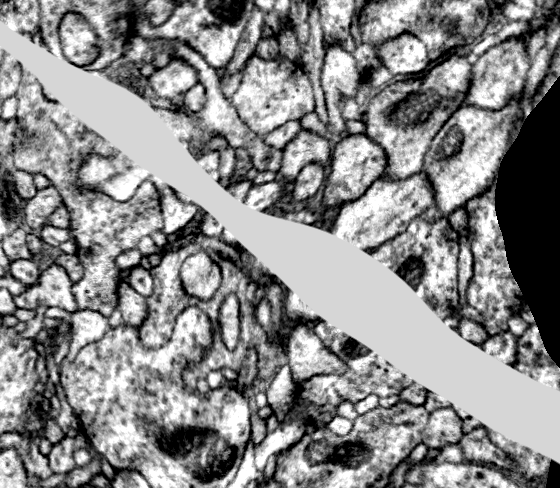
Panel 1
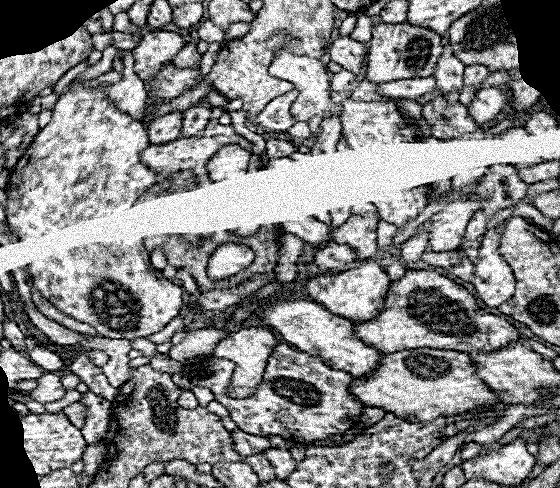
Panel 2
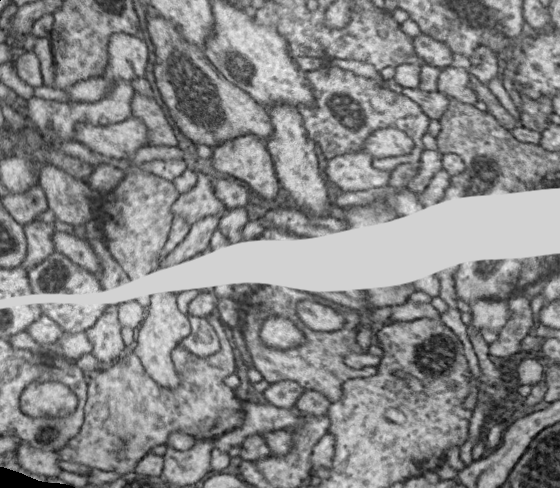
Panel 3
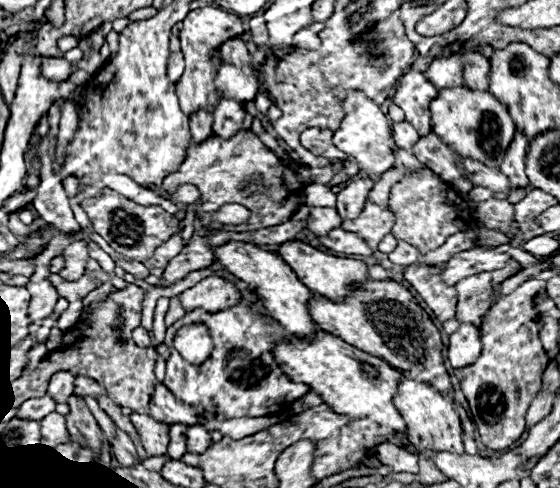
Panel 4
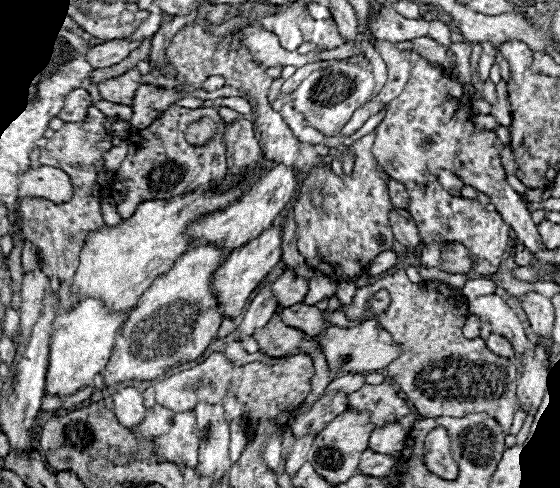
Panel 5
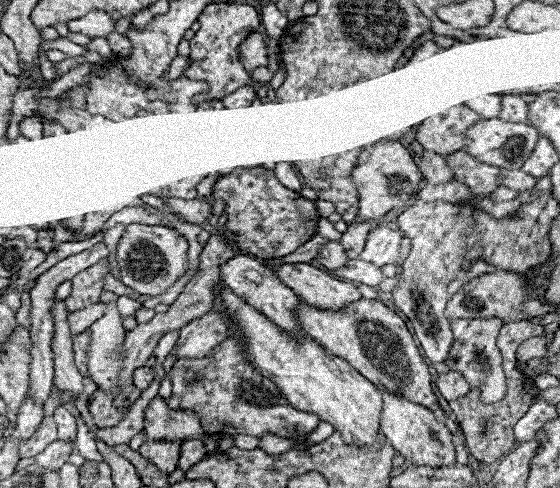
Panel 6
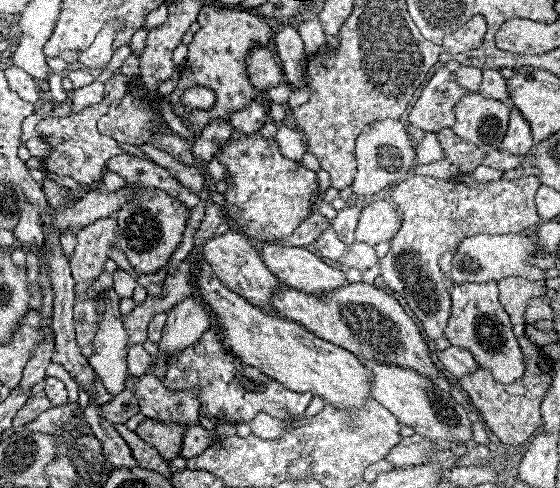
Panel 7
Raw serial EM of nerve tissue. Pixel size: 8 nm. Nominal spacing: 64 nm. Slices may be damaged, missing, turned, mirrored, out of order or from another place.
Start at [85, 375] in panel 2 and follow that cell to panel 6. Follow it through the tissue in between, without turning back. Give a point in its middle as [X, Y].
[88, 283]

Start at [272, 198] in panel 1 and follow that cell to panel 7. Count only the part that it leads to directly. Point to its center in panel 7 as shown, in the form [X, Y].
[331, 246]

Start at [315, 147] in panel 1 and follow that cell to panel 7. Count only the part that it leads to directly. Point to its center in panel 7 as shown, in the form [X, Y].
[377, 224]

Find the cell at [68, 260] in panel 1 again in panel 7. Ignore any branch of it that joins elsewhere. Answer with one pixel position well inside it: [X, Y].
[262, 67]

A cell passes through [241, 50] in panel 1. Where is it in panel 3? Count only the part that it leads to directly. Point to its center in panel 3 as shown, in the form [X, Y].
[78, 250]

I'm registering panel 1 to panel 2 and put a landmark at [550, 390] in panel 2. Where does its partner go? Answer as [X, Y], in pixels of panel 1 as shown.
[518, 63]

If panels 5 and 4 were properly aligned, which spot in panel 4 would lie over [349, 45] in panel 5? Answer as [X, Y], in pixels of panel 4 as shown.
[86, 232]

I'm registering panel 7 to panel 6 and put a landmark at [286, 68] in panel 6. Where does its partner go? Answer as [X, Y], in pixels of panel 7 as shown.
[302, 92]

